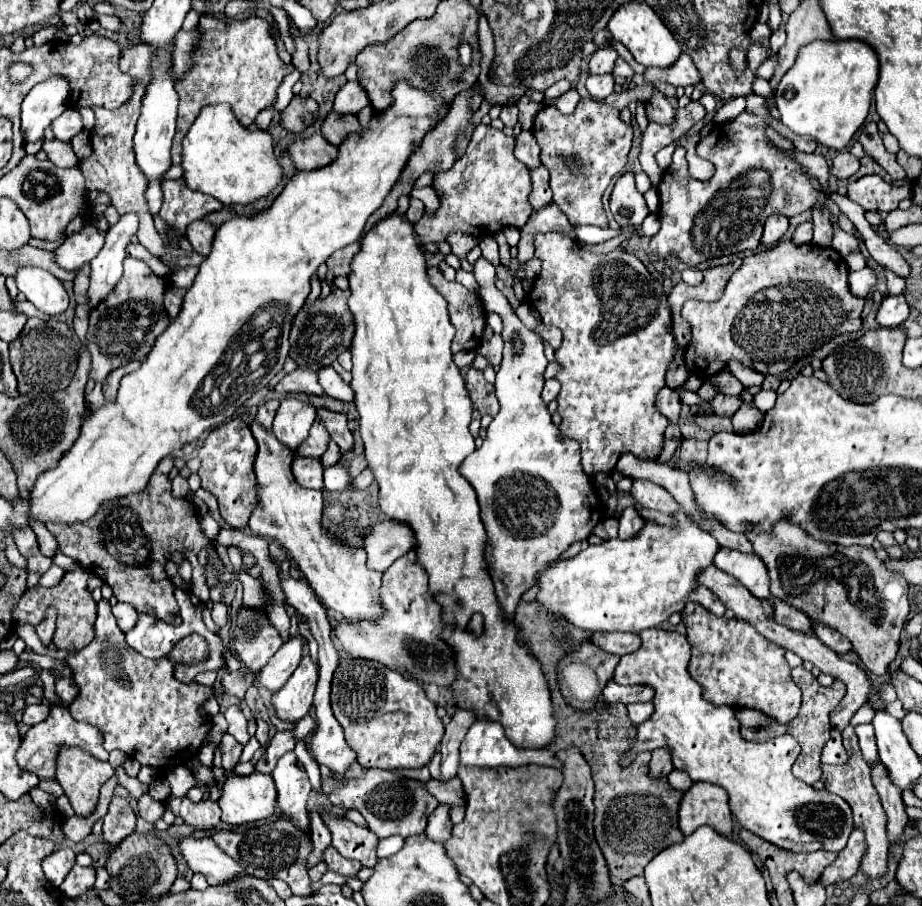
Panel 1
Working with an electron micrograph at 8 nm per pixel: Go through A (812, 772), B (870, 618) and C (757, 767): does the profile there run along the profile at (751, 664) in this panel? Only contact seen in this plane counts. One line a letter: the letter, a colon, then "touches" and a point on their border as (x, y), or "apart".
A: touches (799, 704)
B: apart
C: touches (700, 683)

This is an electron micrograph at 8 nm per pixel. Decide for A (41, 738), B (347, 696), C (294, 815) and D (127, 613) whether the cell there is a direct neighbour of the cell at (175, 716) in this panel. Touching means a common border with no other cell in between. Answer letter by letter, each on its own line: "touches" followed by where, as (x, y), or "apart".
A: touches (92, 724)
B: apart
C: apart
D: touches (115, 620)

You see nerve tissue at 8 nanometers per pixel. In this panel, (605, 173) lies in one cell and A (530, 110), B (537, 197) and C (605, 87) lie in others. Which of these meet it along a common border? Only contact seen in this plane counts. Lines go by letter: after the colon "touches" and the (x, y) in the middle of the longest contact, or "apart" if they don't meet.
A: touches (535, 118)
B: touches (548, 181)
C: touches (595, 99)

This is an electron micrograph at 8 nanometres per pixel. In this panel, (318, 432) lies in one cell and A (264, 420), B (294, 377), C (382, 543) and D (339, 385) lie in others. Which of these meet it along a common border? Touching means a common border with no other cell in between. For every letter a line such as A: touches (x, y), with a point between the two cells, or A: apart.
A: apart
B: apart
C: apart
D: apart

